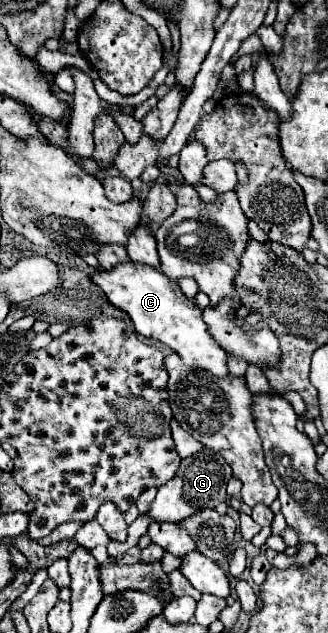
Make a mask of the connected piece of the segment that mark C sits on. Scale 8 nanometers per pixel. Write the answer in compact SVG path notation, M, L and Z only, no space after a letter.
M131 260L113 266L111 270L95 270L91 280L105 292L111 306L123 310L133 320L137 334L155 338L175 350L185 366L209 370L215 376L227 376L227 352L211 338L207 324L203 322L203 314L195 300L187 298L179 284L167 280L165 274L151 266L139 266Z

